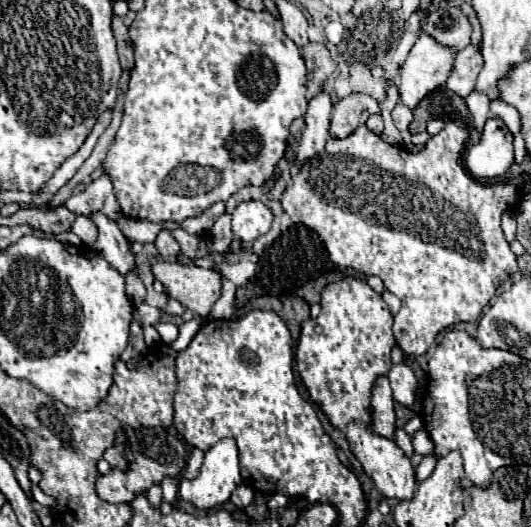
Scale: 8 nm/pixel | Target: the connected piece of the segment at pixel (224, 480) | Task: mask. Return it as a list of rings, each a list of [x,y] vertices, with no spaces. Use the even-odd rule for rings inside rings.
[[[225,438],[219,444],[215,444],[211,450],[205,452],[203,466],[199,470],[199,476],[195,480],[181,480],[179,484],[179,498],[193,504],[199,510],[211,510],[219,504],[225,504],[233,490],[241,484],[241,474],[239,474],[239,452],[235,446],[235,440]]]

